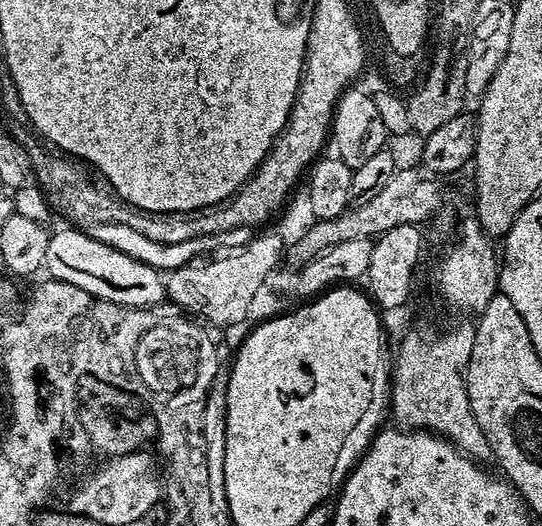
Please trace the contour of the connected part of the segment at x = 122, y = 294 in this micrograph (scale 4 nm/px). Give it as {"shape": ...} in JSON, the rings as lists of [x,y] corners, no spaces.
{"shape":[[[66,227],[70,228],[54,230],[50,234],[44,268],[53,279],[80,286],[80,290],[88,290],[88,294],[96,298],[124,306],[154,308],[167,299],[166,285],[157,269],[106,246],[104,242],[93,240],[86,230],[77,232],[74,229],[77,227]]]}

